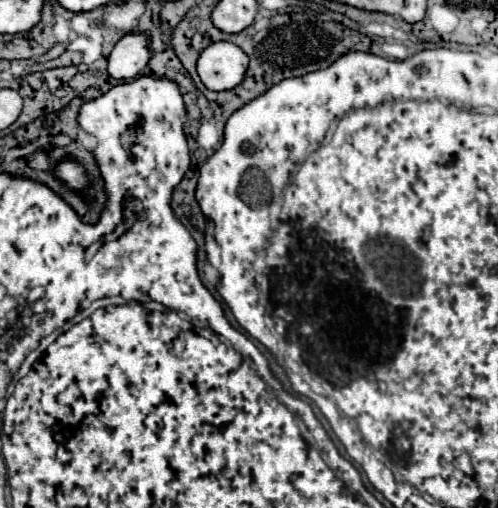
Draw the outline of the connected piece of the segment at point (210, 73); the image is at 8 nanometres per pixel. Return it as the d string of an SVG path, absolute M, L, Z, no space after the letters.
M214 42L198 58L198 76L214 92L238 86L244 80L246 68L246 52L232 42Z

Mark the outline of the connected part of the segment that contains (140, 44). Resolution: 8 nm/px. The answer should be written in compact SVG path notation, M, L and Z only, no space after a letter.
M126 34L112 50L108 58L108 72L112 78L128 80L146 68L150 62L150 44L148 34Z

